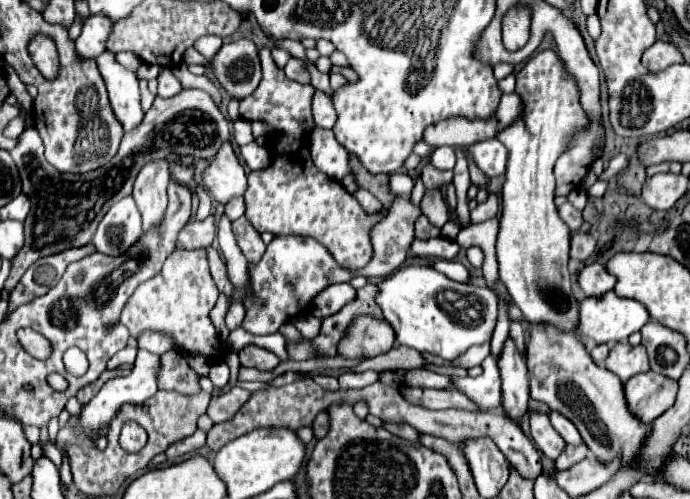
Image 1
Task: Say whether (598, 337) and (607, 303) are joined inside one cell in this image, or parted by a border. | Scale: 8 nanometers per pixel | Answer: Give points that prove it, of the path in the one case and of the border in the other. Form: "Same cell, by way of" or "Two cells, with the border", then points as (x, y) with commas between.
Same cell, by way of (603, 331)

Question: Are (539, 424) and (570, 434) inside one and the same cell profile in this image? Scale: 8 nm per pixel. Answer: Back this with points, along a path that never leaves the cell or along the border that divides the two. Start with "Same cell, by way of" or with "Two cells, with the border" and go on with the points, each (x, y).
Two cells, with the border (549, 416), (551, 425), (554, 426), (556, 432), (558, 432), (558, 434), (562, 436), (563, 441), (566, 442), (567, 445)

